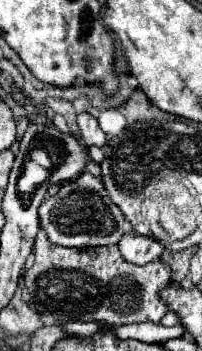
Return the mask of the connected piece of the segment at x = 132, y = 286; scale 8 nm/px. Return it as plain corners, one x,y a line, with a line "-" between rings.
38,232
34,256
36,262
24,274
24,284
38,314
52,318
56,324
80,320
118,328
124,324
158,322
168,312
166,304
158,300
158,292
170,282
170,268
158,260
134,266
122,260
118,246
62,248
50,244
50,240
46,240
46,232

